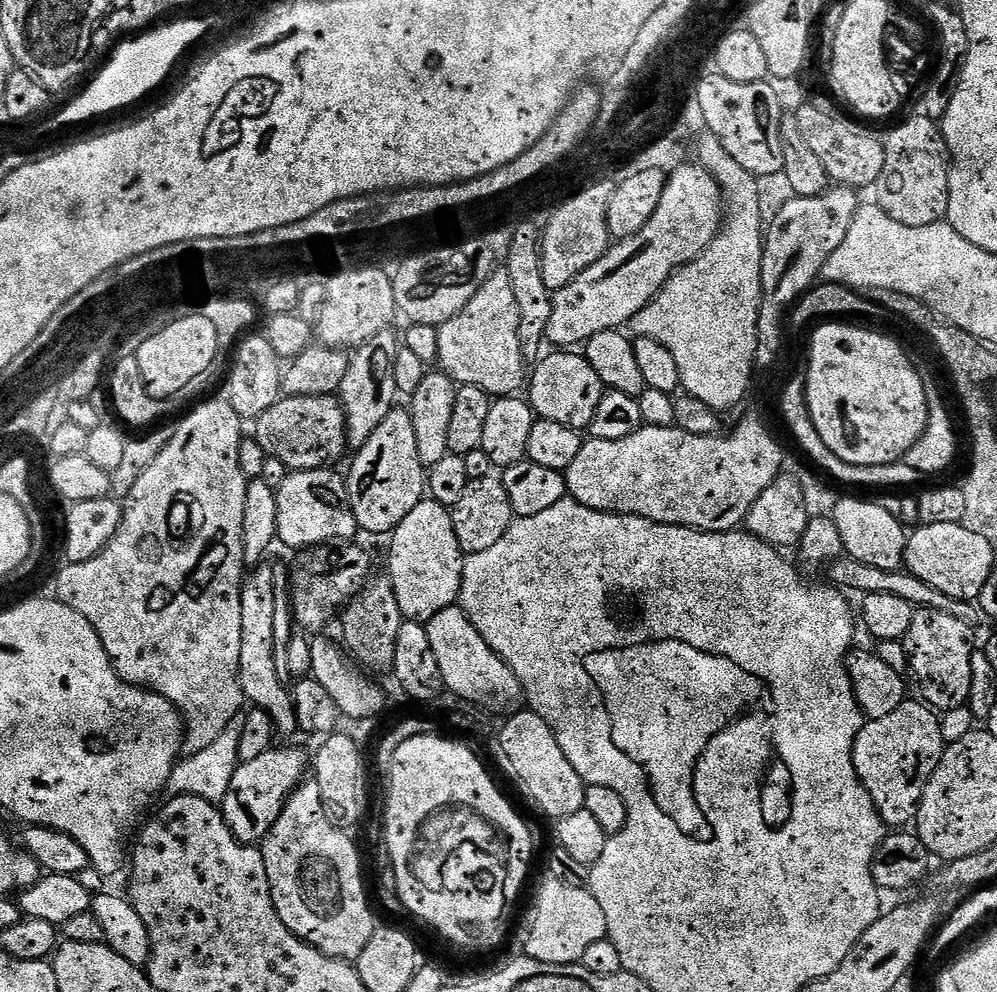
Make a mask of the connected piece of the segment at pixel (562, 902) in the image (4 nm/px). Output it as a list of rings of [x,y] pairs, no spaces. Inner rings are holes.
[[[551,878],[545,879],[536,896],[536,909],[528,924],[528,937],[524,940],[523,955],[542,963],[579,965],[582,954],[593,942],[605,939],[608,934],[606,914],[598,906],[598,898],[587,888],[566,886]]]

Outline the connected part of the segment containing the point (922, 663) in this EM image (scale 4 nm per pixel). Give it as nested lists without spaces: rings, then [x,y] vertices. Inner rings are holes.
[[[917,607],[912,613],[910,630],[902,643],[908,652],[911,675],[916,675],[920,683],[919,699],[937,713],[943,714],[968,704],[974,651],[972,632],[973,625],[954,618],[954,614],[942,614],[942,610]]]

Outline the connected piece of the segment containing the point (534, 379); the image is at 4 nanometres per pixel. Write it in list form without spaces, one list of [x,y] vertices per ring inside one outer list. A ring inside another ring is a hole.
[[[552,350],[546,356],[535,365],[537,368],[533,372],[531,369],[530,379],[526,384],[528,403],[539,419],[558,422],[577,430],[587,430],[594,418],[594,410],[598,410],[598,402],[606,391],[604,383],[598,378],[598,374],[594,374],[594,366],[590,366],[588,359],[579,351]]]

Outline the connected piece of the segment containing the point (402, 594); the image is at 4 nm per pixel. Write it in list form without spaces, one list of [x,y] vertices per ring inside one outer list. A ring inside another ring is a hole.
[[[425,498],[393,529],[390,539],[390,570],[398,606],[407,620],[427,621],[439,610],[459,599],[464,553],[454,534],[451,511],[431,498]]]

